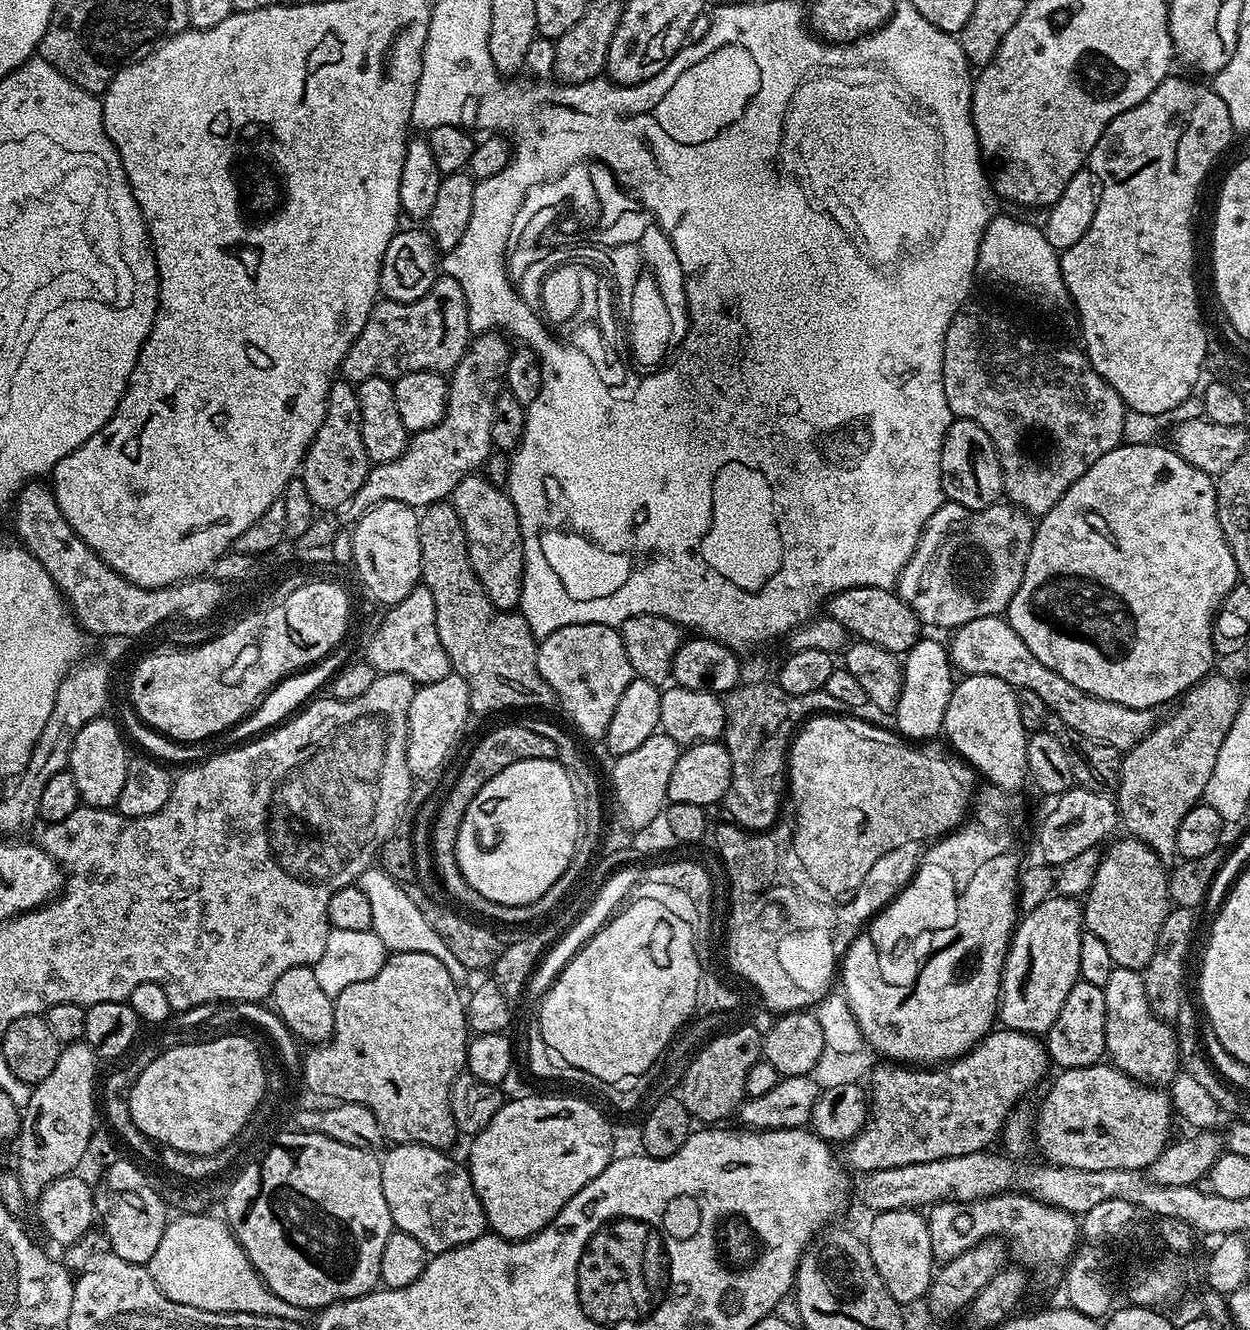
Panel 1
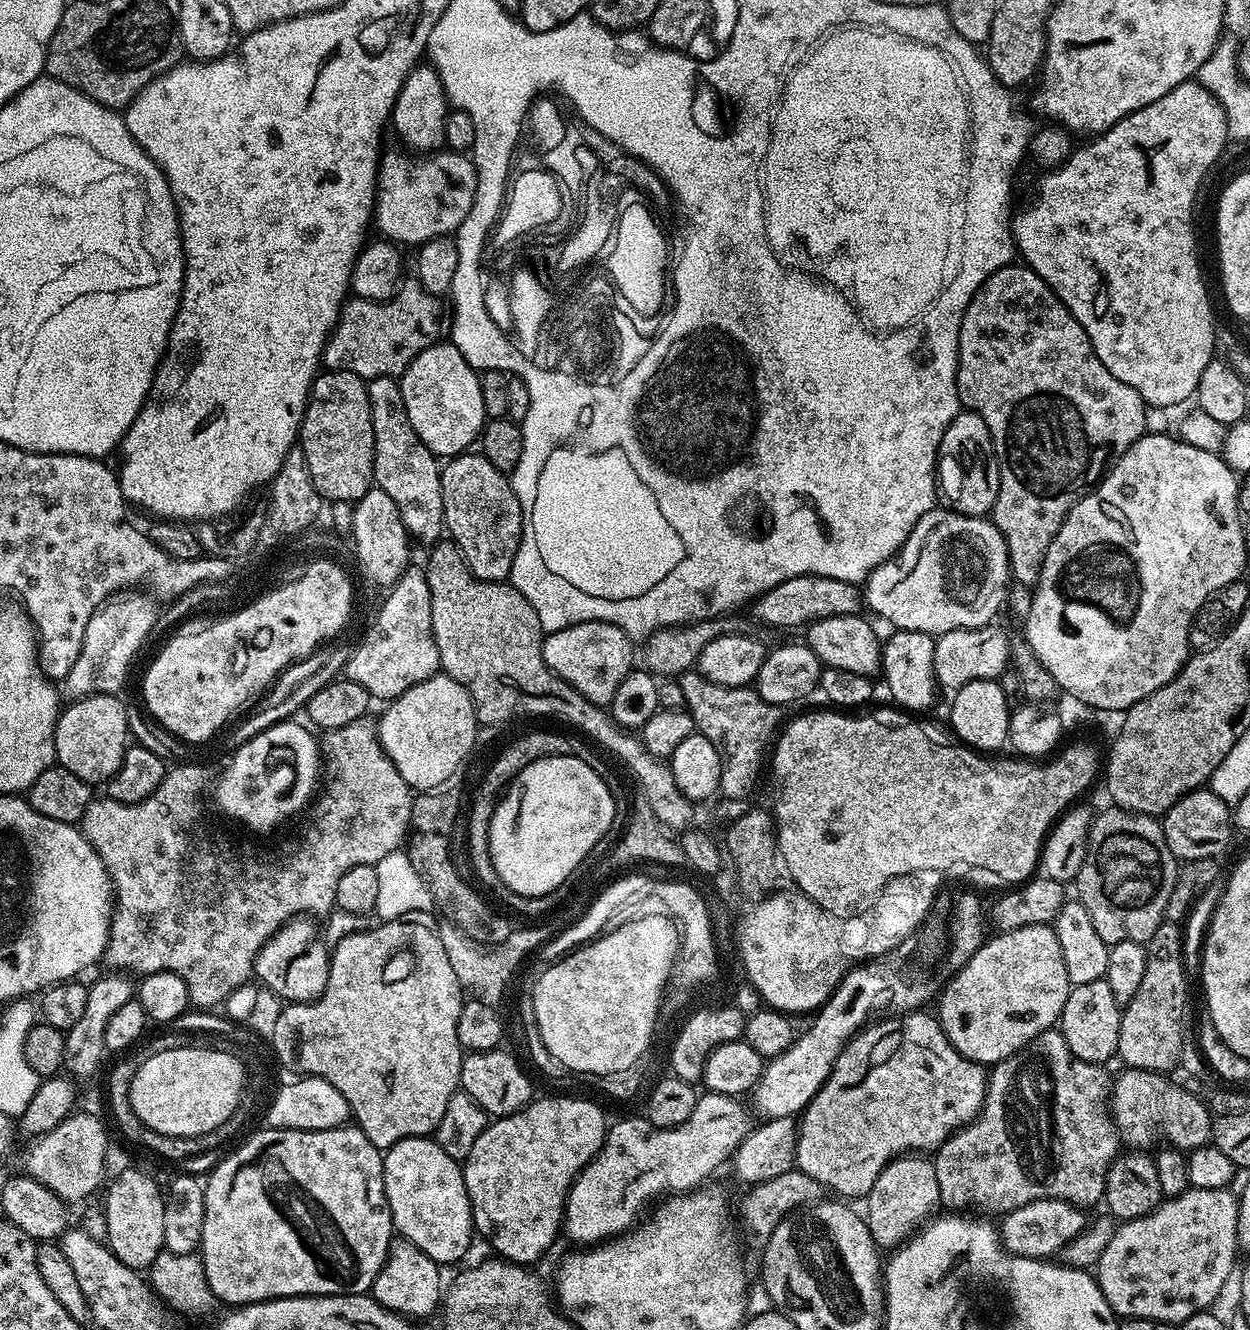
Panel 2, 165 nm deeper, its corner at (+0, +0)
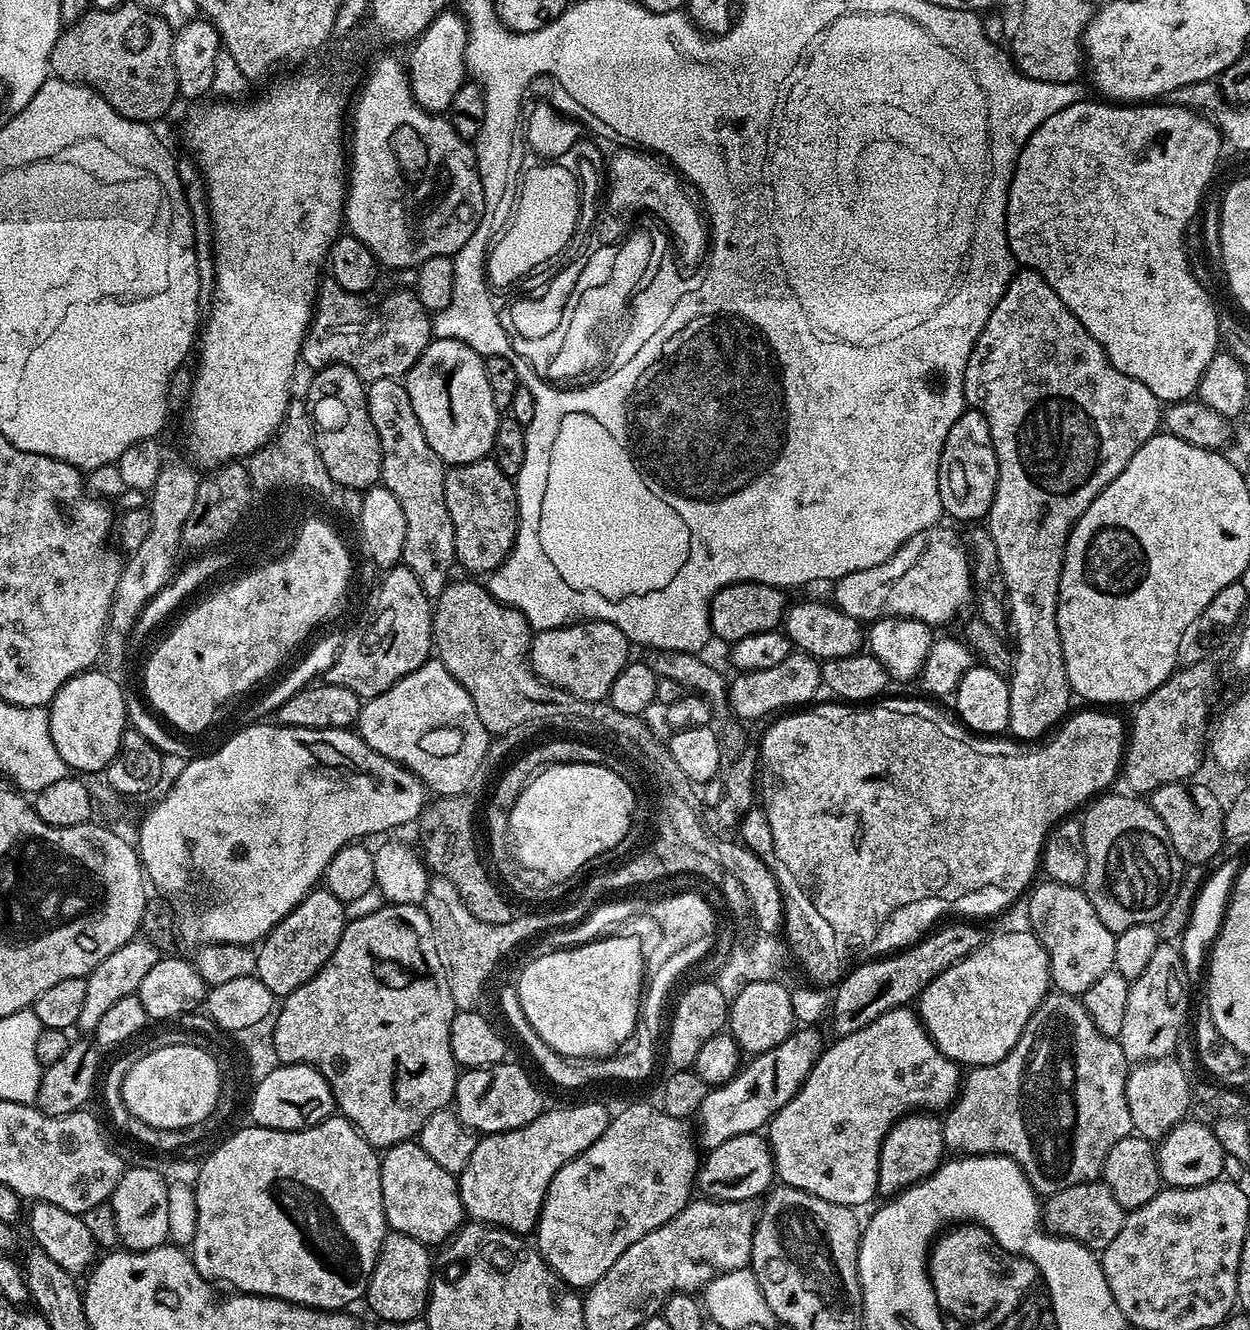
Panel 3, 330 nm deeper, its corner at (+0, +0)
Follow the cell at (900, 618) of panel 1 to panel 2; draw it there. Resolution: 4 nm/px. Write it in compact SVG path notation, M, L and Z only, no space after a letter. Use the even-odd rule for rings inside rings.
M799 576L766 590L766 594L762 594L754 602L754 609L756 608L757 618L764 624L770 624L774 628L803 629L822 618L857 615L859 608L856 607L859 604L862 604L862 600L855 584L825 576Z

